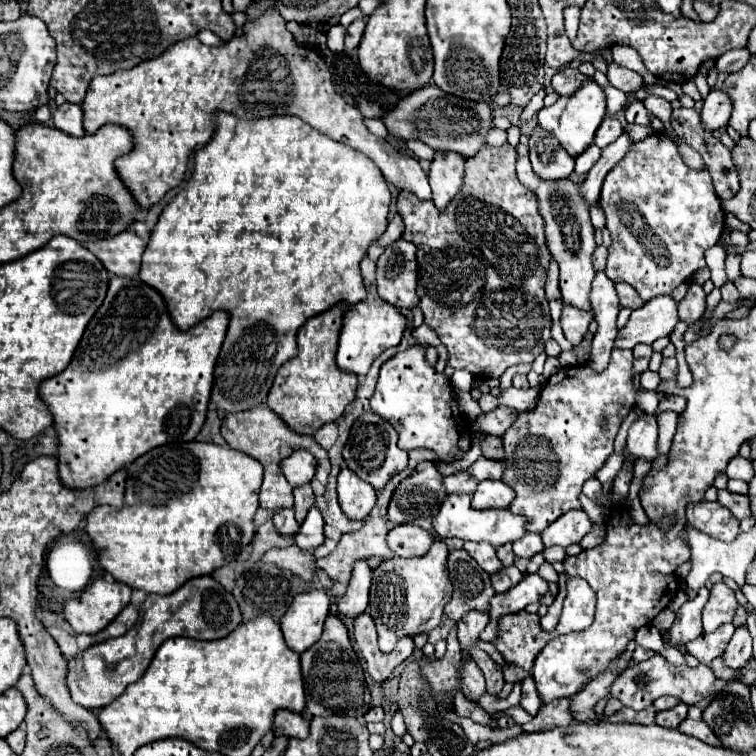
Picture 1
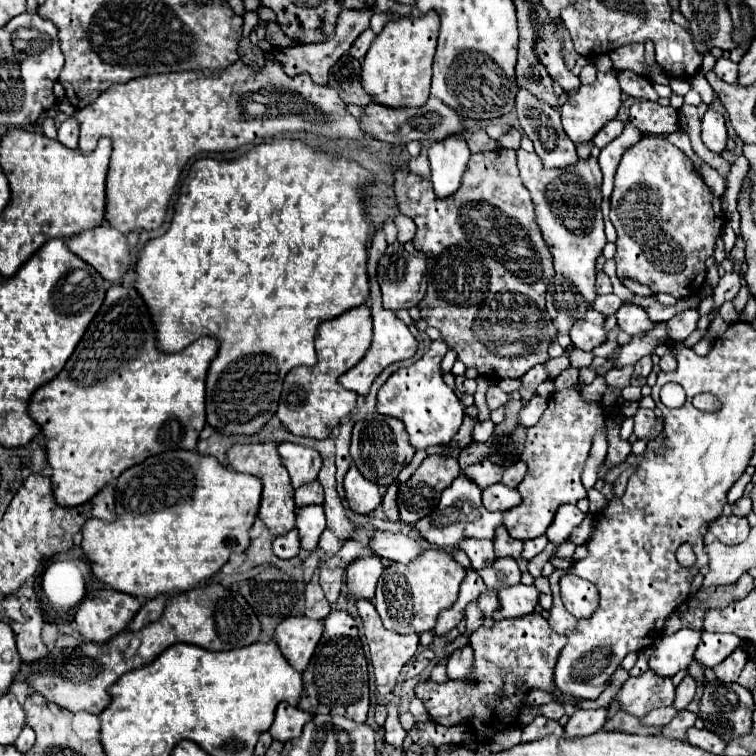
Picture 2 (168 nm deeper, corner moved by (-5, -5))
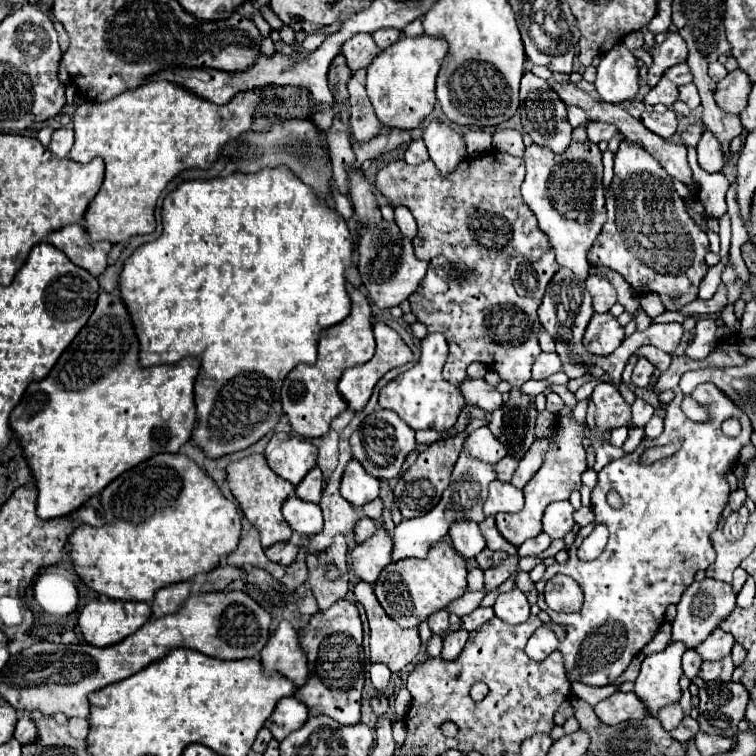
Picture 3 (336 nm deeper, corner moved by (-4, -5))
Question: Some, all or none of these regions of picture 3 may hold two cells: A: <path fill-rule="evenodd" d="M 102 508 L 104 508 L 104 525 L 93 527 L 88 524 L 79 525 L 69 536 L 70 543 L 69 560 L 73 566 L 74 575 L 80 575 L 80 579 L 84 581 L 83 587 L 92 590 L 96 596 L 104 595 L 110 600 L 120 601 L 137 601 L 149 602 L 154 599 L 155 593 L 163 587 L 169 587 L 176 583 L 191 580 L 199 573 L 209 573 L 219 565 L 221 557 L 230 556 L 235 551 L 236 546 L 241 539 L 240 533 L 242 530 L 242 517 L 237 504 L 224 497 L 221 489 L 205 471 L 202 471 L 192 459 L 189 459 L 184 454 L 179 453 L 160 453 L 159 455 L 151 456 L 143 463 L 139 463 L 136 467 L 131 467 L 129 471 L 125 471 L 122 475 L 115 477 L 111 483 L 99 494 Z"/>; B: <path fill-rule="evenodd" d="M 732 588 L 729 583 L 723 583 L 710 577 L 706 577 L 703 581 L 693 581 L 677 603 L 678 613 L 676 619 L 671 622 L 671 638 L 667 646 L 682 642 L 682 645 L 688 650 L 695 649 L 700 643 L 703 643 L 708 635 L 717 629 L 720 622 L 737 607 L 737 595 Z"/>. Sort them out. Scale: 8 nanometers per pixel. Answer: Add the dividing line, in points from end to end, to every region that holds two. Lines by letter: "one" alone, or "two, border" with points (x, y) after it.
A: one
B: one

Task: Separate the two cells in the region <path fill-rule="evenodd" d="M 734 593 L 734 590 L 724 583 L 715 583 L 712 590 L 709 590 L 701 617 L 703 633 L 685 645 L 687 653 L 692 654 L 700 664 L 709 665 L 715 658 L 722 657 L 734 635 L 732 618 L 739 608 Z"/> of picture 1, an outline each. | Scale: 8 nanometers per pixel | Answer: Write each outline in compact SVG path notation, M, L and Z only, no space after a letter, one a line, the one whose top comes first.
M724 583L713 584L702 611L703 632L710 633L725 623L732 623L736 609L739 608L734 593L734 590Z
M725 623L710 633L703 632L685 645L687 653L692 654L700 664L709 665L715 658L722 657L734 631L735 626L732 623Z

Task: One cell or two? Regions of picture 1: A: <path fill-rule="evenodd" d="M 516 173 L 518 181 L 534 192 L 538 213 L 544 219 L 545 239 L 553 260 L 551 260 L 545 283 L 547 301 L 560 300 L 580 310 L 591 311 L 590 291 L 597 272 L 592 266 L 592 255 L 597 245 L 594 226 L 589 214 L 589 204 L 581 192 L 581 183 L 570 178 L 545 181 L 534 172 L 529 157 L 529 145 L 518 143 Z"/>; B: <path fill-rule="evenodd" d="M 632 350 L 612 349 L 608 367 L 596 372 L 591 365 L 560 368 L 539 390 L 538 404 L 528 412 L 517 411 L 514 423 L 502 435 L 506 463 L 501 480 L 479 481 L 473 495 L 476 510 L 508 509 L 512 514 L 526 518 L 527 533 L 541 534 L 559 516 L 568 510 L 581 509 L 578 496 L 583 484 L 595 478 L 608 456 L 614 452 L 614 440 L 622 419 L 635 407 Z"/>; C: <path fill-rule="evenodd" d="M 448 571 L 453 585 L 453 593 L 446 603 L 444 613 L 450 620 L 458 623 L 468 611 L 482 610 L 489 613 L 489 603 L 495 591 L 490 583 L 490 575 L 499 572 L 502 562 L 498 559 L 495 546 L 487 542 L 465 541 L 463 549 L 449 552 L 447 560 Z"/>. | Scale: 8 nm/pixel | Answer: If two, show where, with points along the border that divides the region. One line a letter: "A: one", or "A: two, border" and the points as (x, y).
A: two, border (553, 258), (558, 266), (558, 287), (561, 297)
B: two, border (502, 481), (515, 493), (508, 508)
C: two, border (463, 548), (476, 562), (489, 575)

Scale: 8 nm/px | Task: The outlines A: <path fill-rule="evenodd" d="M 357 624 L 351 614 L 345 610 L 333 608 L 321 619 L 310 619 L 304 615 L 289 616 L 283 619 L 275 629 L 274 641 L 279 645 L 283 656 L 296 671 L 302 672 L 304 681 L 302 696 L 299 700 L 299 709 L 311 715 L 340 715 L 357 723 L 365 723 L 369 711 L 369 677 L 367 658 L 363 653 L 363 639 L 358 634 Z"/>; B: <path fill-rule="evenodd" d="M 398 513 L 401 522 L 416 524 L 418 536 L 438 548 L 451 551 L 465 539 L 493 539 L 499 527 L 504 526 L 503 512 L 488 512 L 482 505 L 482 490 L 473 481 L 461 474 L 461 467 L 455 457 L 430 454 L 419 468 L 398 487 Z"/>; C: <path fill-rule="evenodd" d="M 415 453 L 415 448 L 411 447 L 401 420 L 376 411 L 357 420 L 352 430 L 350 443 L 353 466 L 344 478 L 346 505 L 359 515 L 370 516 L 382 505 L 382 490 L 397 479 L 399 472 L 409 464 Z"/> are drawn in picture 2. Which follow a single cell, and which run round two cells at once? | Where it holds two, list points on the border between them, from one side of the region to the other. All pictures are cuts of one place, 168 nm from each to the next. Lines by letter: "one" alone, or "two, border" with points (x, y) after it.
A: two, border (323, 620), (322, 634), (308, 664), (302, 671)
B: two, border (460, 473), (442, 491), (437, 506), (416, 524)
C: two, border (353, 466), (368, 479), (382, 489)

